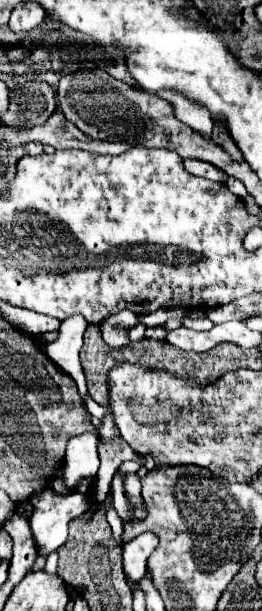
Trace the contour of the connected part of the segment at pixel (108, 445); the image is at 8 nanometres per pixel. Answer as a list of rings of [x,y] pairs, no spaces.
[[[101,439],[97,445],[100,467],[97,472],[97,483],[91,494],[96,503],[103,503],[111,488],[113,476],[122,462],[137,461],[143,466],[143,459],[137,452],[121,439]]]

